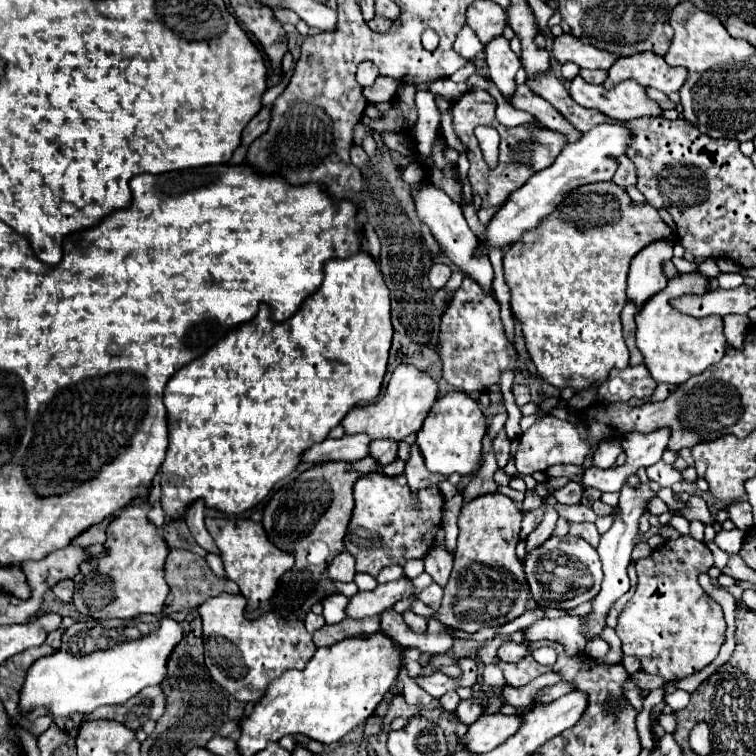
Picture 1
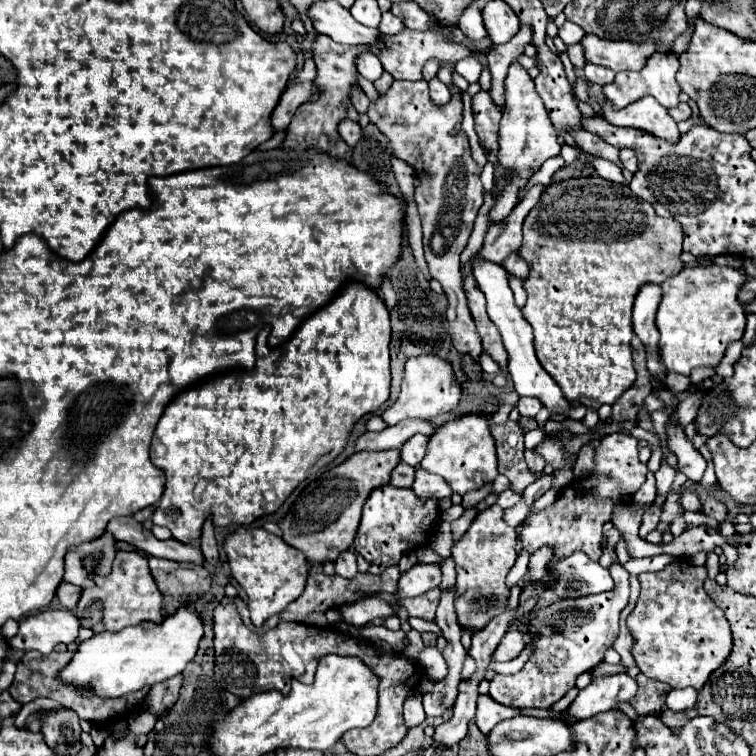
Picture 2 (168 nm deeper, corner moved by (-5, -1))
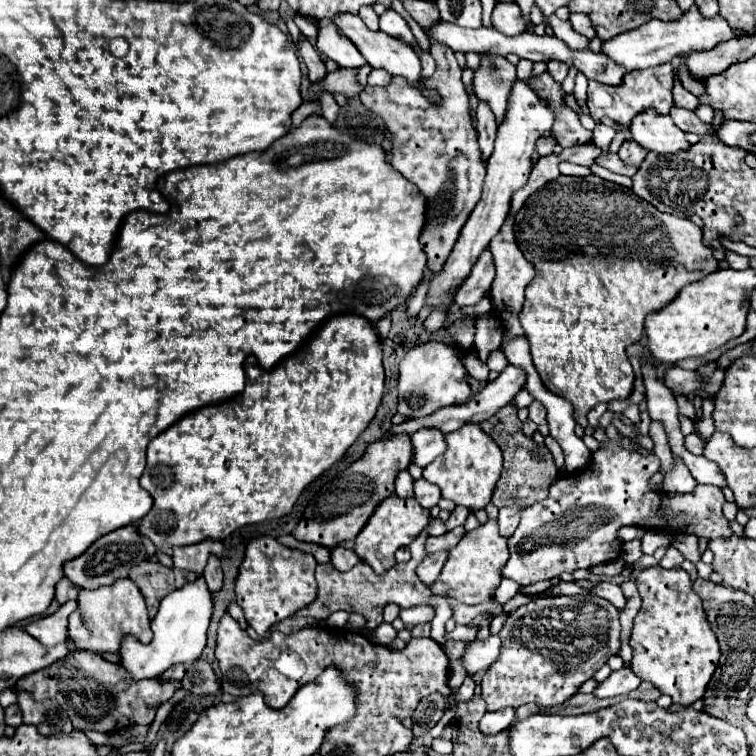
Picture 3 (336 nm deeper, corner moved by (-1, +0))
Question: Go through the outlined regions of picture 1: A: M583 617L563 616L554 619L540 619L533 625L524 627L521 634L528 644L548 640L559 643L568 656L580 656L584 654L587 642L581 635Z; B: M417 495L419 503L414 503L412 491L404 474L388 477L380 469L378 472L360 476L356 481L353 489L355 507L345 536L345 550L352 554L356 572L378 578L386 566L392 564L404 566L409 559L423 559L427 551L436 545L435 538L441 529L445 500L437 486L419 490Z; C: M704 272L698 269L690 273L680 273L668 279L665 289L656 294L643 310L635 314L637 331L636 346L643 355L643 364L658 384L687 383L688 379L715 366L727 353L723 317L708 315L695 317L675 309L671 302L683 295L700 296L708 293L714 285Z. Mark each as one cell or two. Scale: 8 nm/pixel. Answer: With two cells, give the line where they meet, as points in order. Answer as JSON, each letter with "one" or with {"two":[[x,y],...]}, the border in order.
{"A":"one","B":"one","C":"one"}

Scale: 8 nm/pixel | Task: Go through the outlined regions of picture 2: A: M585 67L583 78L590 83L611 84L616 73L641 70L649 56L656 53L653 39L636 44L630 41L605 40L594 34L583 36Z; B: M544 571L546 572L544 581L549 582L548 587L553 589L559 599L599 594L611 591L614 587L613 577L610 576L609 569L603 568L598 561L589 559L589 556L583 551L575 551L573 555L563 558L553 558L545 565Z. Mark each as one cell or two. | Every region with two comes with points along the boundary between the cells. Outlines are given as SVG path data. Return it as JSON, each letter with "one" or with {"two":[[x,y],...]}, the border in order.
{"A":{"two":[[586,62],[590,61],[608,67],[615,73]]},"B":"one"}

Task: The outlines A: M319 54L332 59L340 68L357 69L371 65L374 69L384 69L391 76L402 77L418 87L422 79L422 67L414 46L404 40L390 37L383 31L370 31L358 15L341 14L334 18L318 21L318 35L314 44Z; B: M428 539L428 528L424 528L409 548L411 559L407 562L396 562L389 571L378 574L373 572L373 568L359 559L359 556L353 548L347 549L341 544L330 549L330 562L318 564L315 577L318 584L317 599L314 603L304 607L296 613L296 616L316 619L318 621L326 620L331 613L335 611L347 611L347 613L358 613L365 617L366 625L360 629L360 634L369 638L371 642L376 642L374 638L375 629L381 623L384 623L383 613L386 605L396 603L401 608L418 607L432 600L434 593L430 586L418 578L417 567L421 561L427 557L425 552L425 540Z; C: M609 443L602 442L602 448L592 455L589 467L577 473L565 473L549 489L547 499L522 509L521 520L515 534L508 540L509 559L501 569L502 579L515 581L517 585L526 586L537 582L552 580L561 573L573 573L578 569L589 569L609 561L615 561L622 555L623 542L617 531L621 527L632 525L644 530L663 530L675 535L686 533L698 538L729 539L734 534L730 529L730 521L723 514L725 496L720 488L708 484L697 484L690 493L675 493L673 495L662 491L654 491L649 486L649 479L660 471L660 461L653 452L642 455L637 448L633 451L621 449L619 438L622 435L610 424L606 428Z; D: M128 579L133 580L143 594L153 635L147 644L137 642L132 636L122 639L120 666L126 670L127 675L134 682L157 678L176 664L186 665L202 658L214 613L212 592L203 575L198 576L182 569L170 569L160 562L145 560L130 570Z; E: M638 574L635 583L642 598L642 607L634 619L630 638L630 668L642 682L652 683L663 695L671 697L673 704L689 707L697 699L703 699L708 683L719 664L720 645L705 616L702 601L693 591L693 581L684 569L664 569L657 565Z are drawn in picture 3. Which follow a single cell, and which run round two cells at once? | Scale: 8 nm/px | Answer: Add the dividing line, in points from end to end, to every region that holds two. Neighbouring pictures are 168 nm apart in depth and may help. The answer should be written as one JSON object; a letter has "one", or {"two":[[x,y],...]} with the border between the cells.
{"A":{"two":[[332,18],[334,24],[350,40],[366,63]]},"B":{"two":[[359,559],[350,569],[345,571],[339,570],[329,562]]},"C":"one","D":{"two":[[198,576],[169,592],[160,601],[154,617],[150,620]]},"E":"one"}

